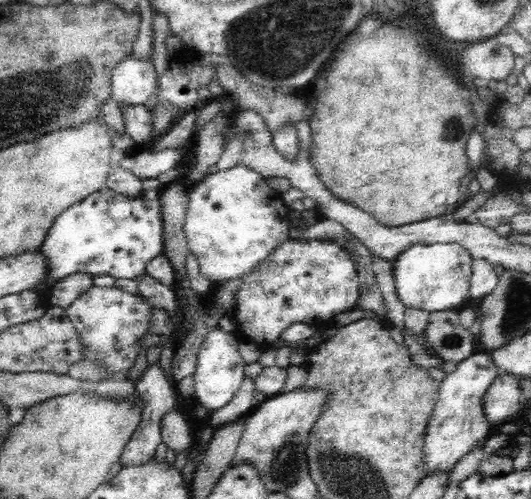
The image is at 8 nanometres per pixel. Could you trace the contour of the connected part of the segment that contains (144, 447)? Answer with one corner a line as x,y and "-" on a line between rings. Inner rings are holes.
159,362
155,364
147,364
147,368
141,374
139,379
133,381
136,393
140,393
140,399
144,401
142,420
138,424
138,428
134,430
132,438
126,444
123,453
119,456
119,463
122,468
132,464
144,464
150,460
158,448
162,439
162,416
170,413
174,408
177,408
177,396
175,382
162,369

